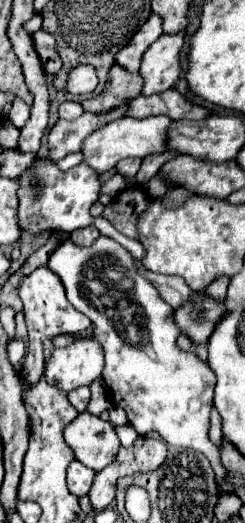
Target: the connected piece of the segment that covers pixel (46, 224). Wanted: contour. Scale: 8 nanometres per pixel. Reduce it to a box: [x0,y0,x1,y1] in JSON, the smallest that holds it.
[16,155,145,260]

